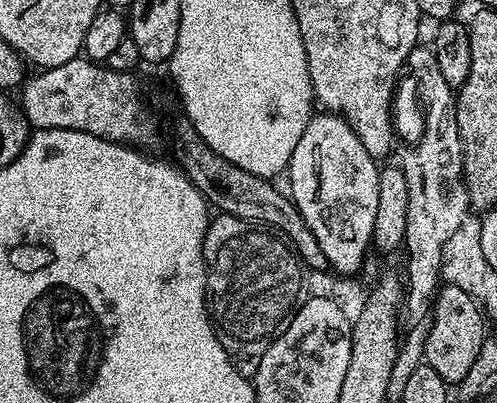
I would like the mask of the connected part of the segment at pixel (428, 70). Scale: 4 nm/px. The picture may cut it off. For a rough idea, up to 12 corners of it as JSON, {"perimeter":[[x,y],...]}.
{"perimeter":[[432,48],[394,88],[408,180],[403,315],[428,314],[469,216],[456,92]]}

